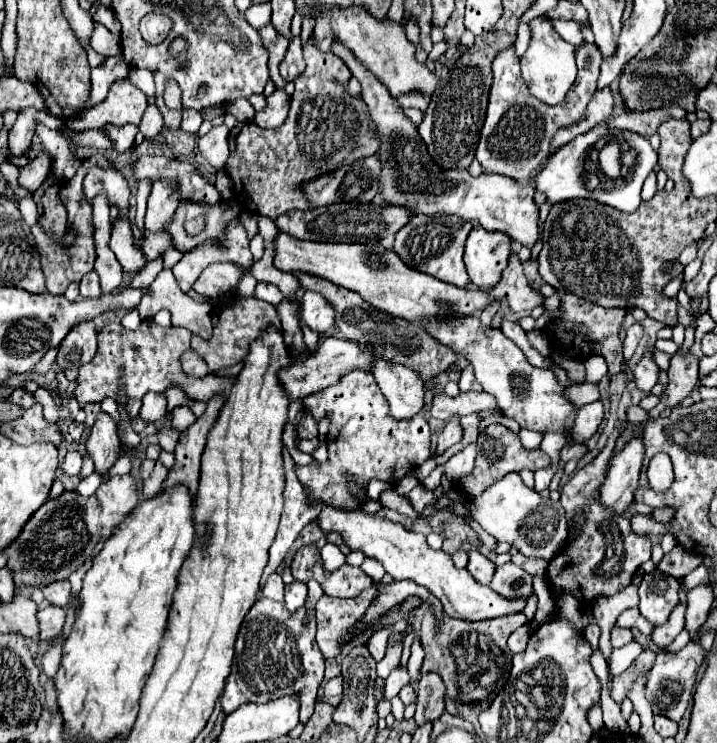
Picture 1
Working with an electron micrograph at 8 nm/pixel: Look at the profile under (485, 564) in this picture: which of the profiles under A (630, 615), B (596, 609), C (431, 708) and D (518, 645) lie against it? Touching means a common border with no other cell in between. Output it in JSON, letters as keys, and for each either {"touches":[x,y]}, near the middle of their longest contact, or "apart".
{"A":"apart","B":"apart","C":"apart","D":"apart"}

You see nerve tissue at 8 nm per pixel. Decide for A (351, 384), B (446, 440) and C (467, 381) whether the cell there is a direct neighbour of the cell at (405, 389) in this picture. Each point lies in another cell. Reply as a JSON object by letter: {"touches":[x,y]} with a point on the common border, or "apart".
{"A":{"touches":[388,402]},"B":"apart","C":"apart"}

